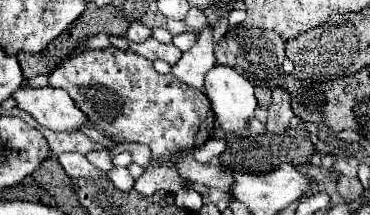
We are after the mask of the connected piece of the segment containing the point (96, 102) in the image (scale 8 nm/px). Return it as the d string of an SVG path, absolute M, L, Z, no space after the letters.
M113 46L65 58L49 74L49 84L67 90L77 108L107 138L115 142L143 142L151 148L153 164L137 178L137 192L151 196L157 190L175 194L191 188L191 182L177 172L173 162L177 154L195 150L211 138L213 112L201 90L179 82L173 74L155 72L151 60L145 56Z

